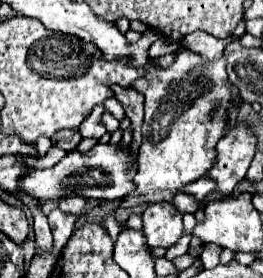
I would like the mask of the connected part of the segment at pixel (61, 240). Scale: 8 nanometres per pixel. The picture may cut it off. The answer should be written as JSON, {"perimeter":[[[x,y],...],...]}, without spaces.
{"perimeter":[[[56,209],[56,211],[52,211],[52,213],[48,215],[48,223],[50,223],[50,229],[52,229],[52,233],[54,233],[54,247],[56,247],[58,251],[62,251],[62,249],[68,245],[76,221],[78,221],[78,217],[66,215],[66,213],[62,213],[60,209]]]}

